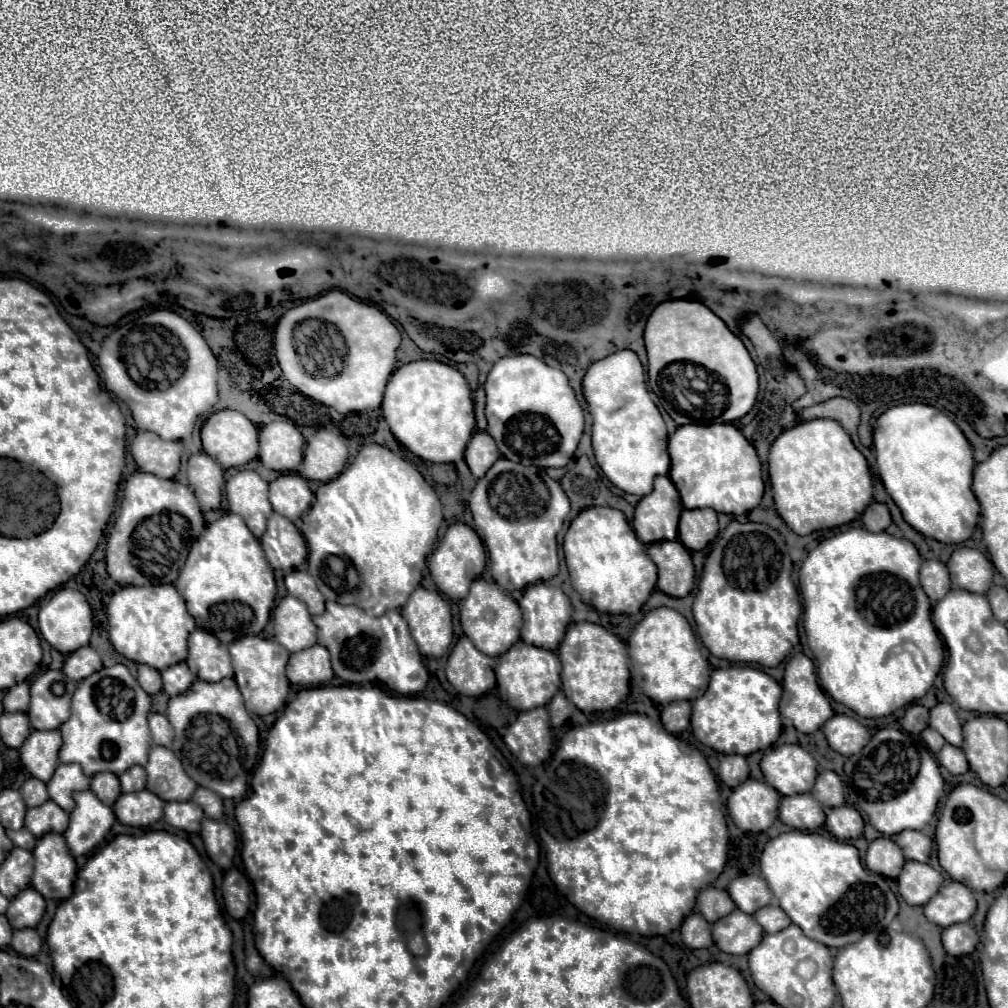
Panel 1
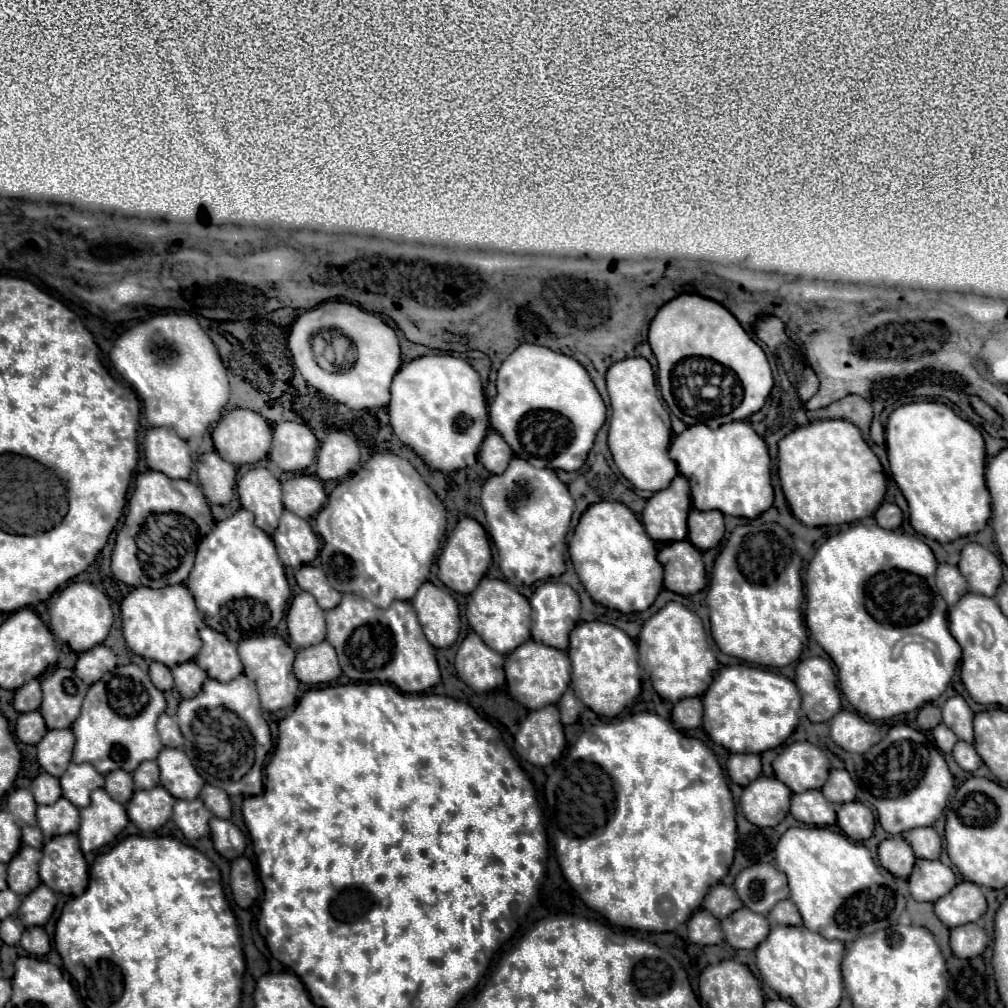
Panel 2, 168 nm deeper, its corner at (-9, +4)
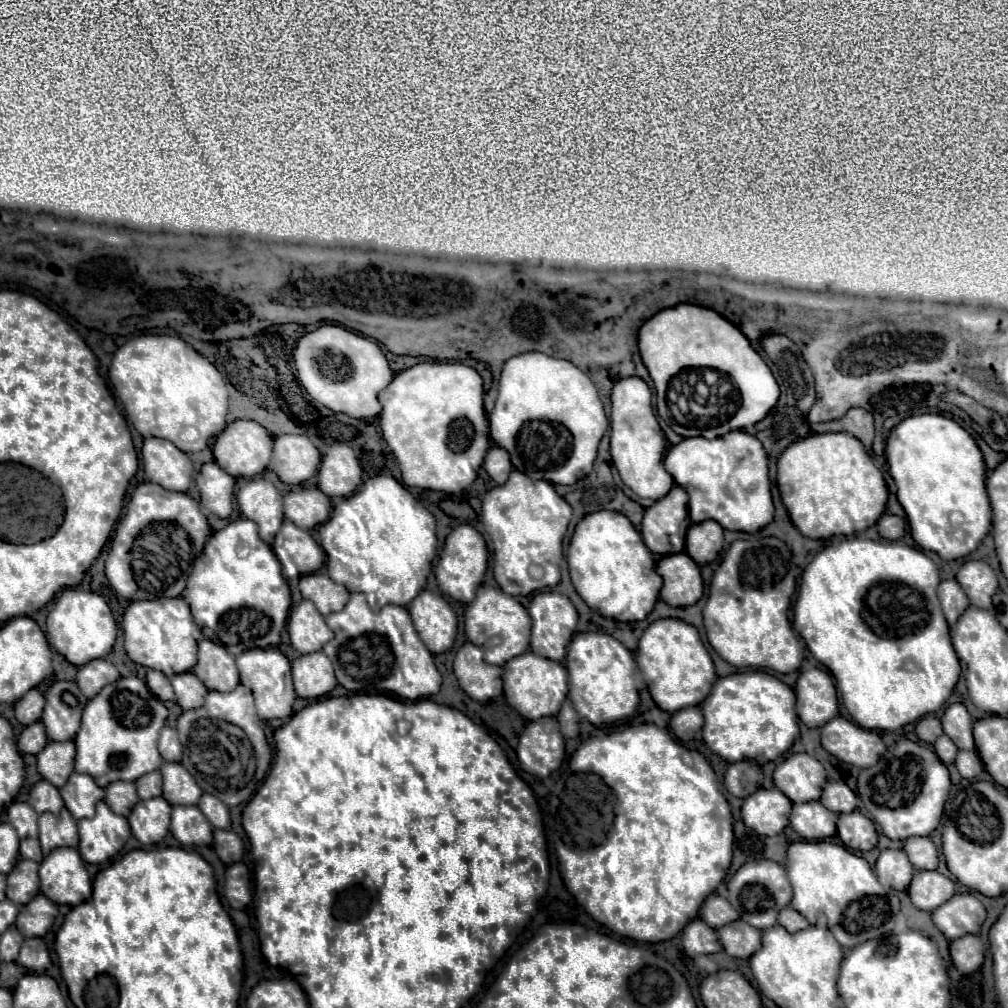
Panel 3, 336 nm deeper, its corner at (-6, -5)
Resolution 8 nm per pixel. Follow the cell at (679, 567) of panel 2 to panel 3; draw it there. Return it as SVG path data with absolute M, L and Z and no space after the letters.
M685 552L663 556L657 562L657 574L663 578L661 600L669 606L691 606L703 596L699 566Z

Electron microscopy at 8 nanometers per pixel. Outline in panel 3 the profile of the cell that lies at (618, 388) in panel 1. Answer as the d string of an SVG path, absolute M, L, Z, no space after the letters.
M623 378L613 386L611 404L611 456L621 480L641 498L663 498L675 482L663 468L665 436L653 414L649 386L641 378Z

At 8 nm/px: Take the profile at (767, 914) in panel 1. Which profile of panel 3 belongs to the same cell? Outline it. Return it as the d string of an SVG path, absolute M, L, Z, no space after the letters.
M787 906L785 910L781 910L779 914L779 924L785 926L789 932L797 932L797 930L805 930L809 926L807 918L803 914L799 914L797 910L793 910L791 906Z

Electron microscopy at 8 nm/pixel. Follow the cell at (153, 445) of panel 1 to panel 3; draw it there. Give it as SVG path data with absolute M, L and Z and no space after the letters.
M145 438L143 470L149 482L171 492L187 492L191 486L193 464L185 452L163 438Z

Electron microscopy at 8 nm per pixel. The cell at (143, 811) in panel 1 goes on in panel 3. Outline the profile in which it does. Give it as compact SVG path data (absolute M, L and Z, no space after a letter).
M165 798L139 800L129 816L133 836L143 844L157 844L165 838L171 820L171 804Z

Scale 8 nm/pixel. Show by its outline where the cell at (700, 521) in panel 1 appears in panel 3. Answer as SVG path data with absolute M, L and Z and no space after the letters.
M717 522L691 524L687 530L685 552L699 564L713 562L723 550L723 528Z

